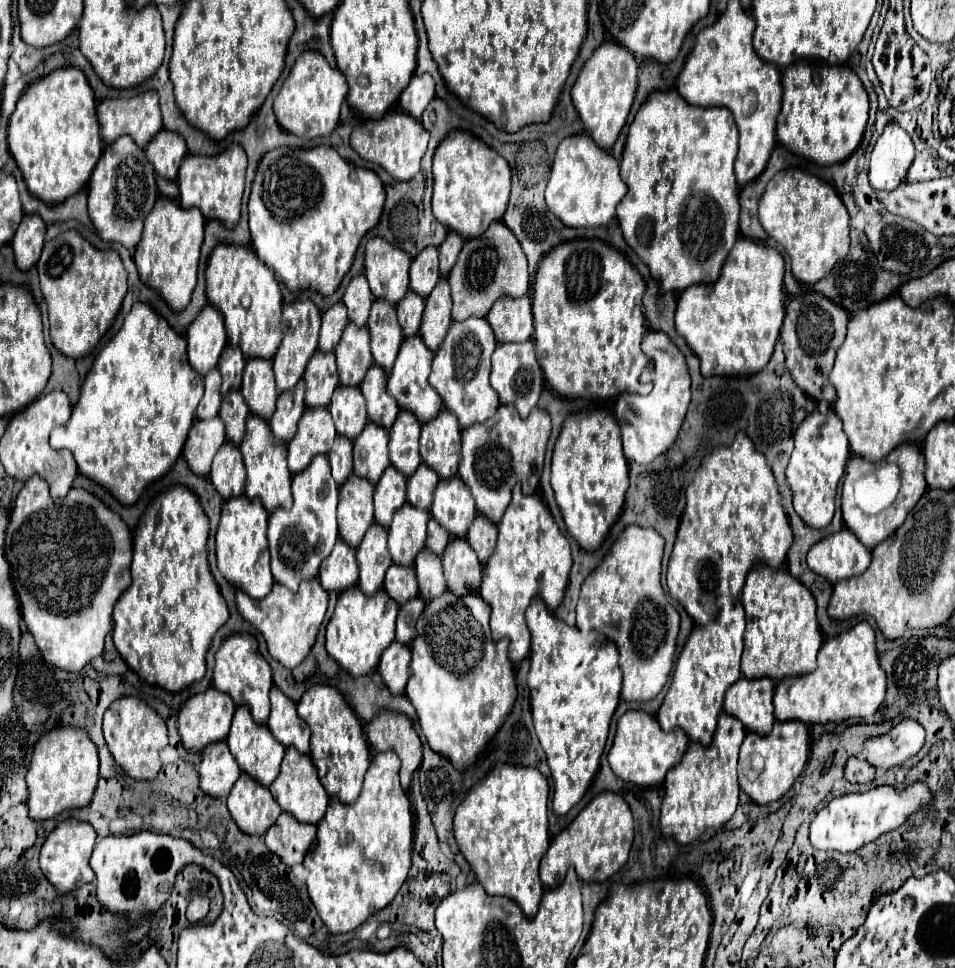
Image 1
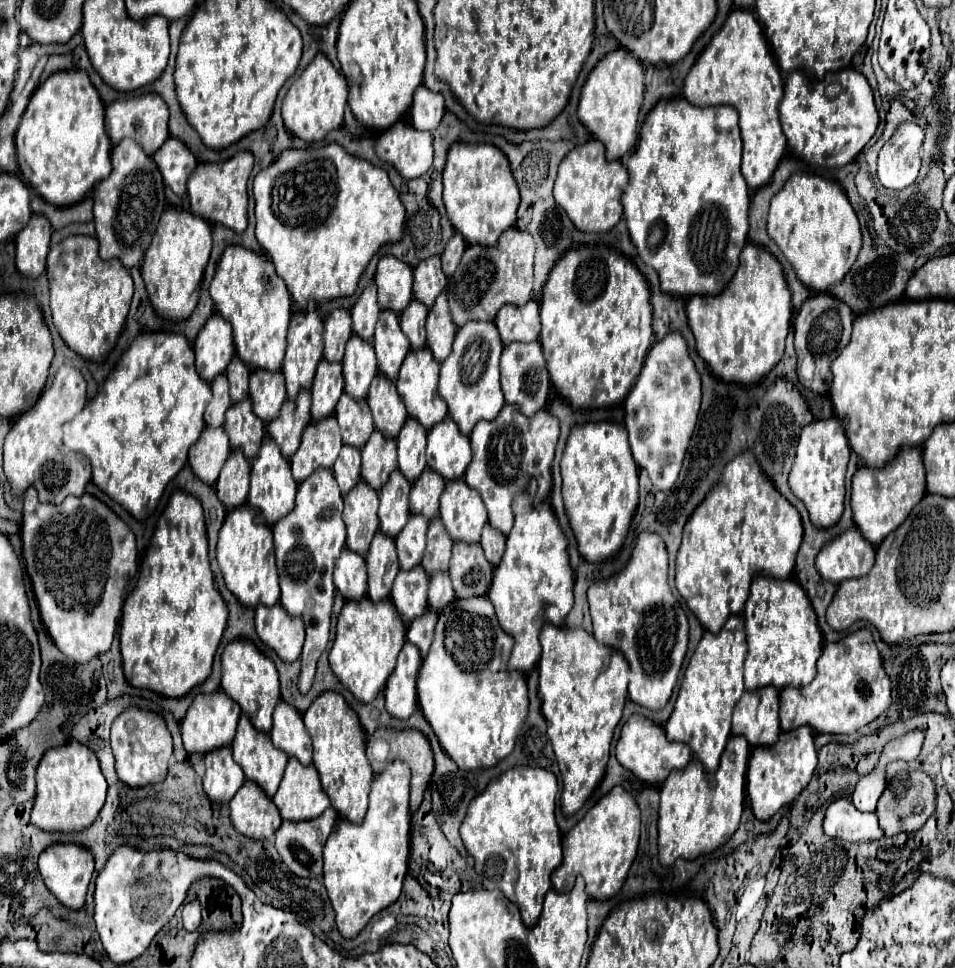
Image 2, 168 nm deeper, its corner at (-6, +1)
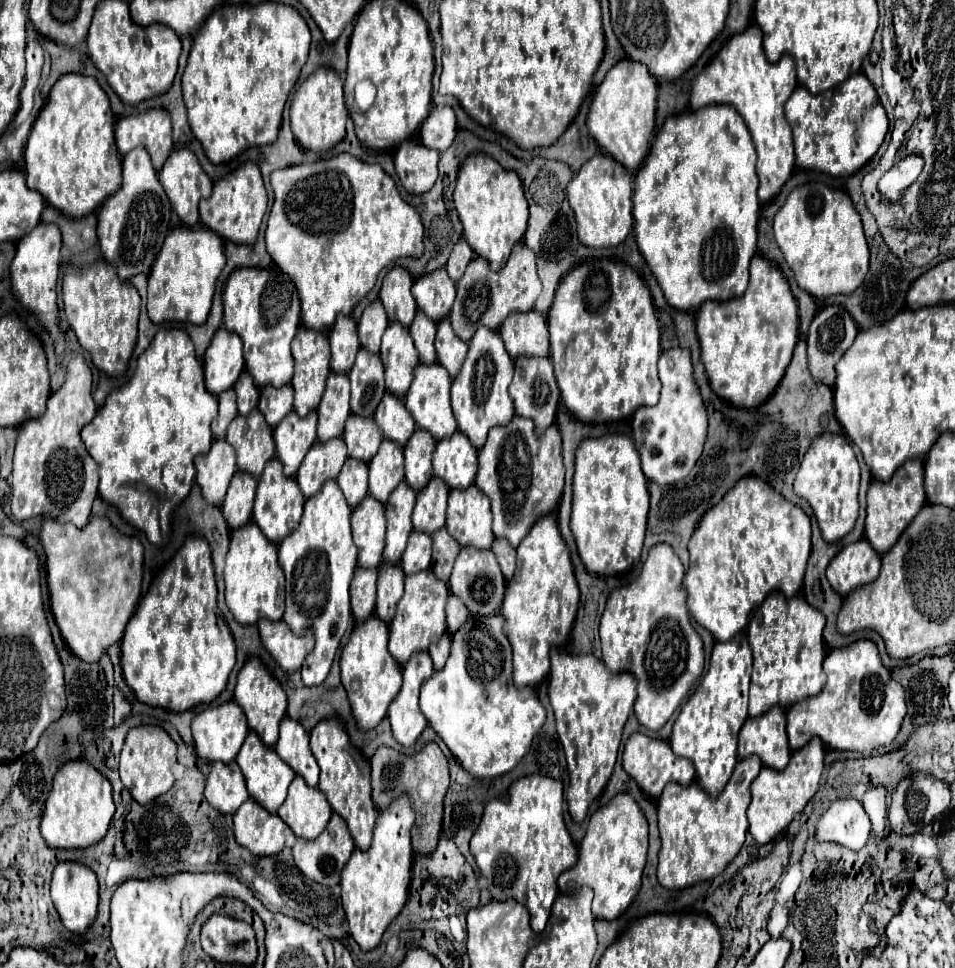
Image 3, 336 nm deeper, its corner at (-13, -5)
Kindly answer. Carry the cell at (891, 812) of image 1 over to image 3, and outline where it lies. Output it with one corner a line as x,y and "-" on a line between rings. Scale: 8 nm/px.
856,799
834,801
816,823
816,839
818,841
832,841
832,843
838,843
838,845
854,849
854,851
862,849
866,845
866,841
870,839
870,819
868,819
862,803

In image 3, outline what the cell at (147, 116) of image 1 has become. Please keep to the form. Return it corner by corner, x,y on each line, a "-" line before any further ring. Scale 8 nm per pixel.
150,109
140,115
128,115
116,123
116,145
120,155
126,155
134,147
144,147
160,171
168,155
172,153
172,123
170,113
164,109

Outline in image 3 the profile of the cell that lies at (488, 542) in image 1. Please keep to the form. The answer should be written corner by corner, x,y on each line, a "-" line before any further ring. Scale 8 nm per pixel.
496,539
492,543
492,551
494,551
494,555
502,567
506,581
510,581
514,571
516,571
516,549
510,547
510,543
506,543
506,539

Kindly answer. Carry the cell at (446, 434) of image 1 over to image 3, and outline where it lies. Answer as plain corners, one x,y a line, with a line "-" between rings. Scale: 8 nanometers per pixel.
456,431
450,439
442,439
436,445
434,457
434,477
442,479
452,489
464,489
470,487
476,479
476,467
478,467
478,449
472,447
472,443

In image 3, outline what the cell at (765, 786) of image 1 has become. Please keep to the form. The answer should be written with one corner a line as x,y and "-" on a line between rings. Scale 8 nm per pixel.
818,737
810,739
802,749
794,751
786,769
774,771
770,767
762,767
760,775
752,783
752,803
748,807
748,833
758,845
770,843
804,809
804,805
818,791
822,771
824,771
824,743

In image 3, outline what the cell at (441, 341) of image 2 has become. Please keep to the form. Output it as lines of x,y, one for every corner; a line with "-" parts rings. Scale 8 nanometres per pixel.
442,319
438,323
438,333
436,333
436,353
438,353
438,363
448,371
452,379
462,369
466,351
468,343
464,343
454,335
448,319

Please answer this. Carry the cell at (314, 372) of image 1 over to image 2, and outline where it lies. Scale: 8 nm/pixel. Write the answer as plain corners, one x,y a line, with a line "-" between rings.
325,359
319,361
311,393
313,393
313,403
311,403
313,421
333,415
339,395
343,393
342,364
330,363

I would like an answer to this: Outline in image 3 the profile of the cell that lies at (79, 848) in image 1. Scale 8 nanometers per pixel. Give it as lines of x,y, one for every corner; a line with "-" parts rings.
60,863
54,869
50,893
52,893
54,907
56,907
56,911
62,919
62,925
74,935
84,935
92,927
92,923
96,919
96,909
98,909
98,879
96,879
96,873
82,863

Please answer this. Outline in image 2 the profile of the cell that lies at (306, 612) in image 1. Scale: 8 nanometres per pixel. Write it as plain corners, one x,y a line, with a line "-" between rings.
279,603
273,607
257,605
255,627
261,641
269,645
285,663
299,659
305,641
305,625
299,617
287,617
287,611

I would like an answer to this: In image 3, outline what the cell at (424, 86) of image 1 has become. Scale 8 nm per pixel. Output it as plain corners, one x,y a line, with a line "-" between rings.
432,107
428,119
420,127
420,141
424,147
446,151
456,137
456,115
452,107

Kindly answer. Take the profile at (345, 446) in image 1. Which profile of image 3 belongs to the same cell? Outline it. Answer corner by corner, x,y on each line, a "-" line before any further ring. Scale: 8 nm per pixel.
348,459
336,481
346,497
346,503
354,509
368,495
368,465
358,459

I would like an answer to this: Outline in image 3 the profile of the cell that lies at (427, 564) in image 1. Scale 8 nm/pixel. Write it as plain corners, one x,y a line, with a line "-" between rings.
456,595
448,597
446,613
448,613
448,633
458,631
458,627
462,627
462,623
466,623
466,619
470,617
470,611
466,609
466,605

